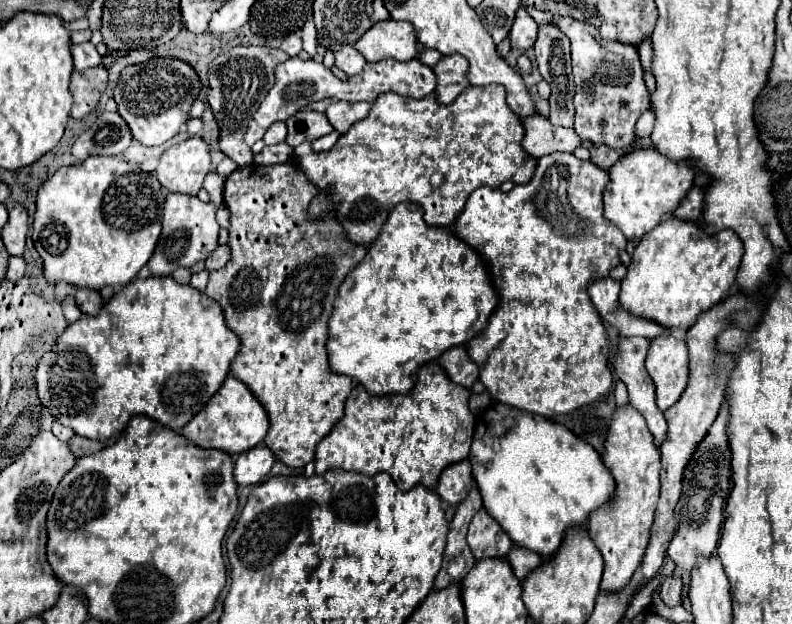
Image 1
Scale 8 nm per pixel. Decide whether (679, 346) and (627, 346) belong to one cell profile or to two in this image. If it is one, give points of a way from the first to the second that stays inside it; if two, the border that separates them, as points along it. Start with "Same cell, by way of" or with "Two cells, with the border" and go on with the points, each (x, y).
Two cells, with the border (649, 340), (649, 349), (645, 360), (645, 366), (648, 375), (650, 375), (651, 380), (654, 382), (655, 400), (657, 401), (658, 407), (663, 412)

